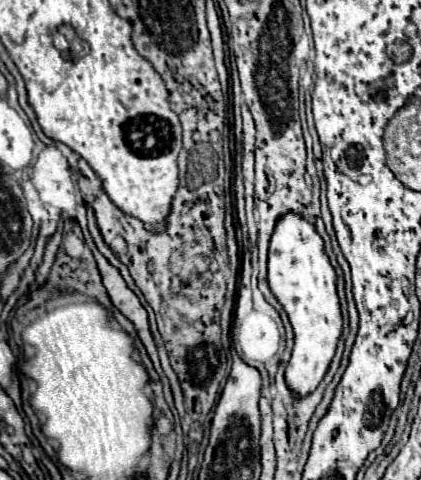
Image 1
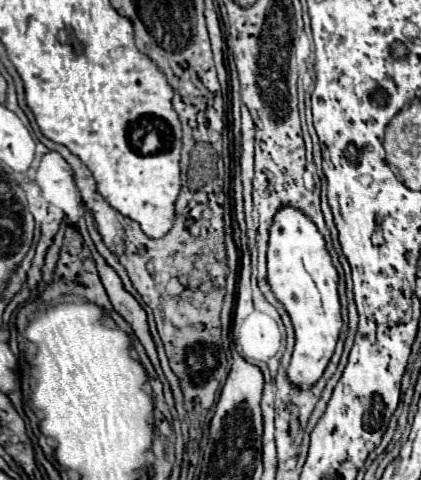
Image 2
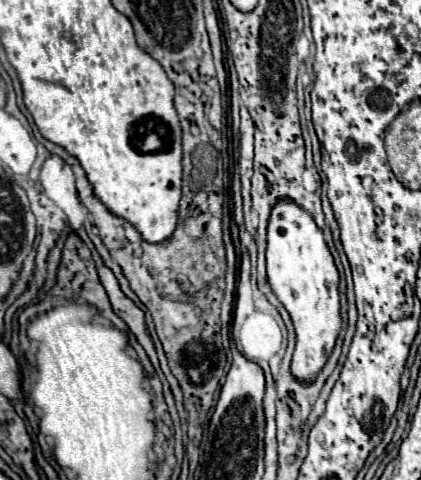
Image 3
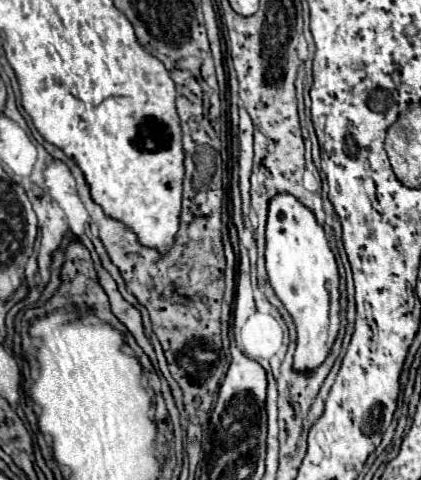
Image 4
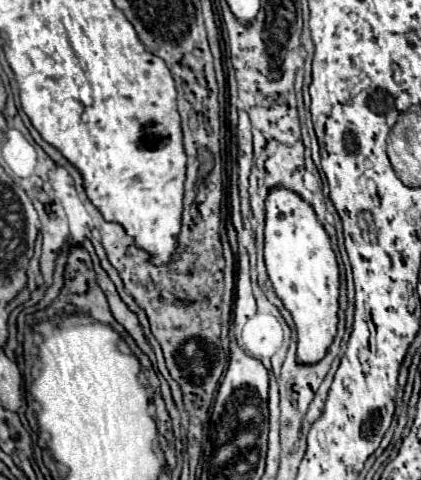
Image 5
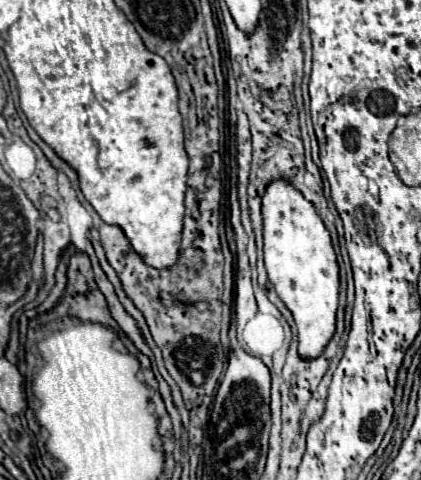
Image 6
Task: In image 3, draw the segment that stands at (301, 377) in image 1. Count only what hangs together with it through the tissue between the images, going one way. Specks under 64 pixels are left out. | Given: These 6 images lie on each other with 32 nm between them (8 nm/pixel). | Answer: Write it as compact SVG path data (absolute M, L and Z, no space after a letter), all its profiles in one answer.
M280 200L272 210L268 224L266 266L272 292L288 310L296 330L296 350L290 364L292 378L312 382L332 354L342 328L338 270L334 266L334 258L326 246L322 230L316 226L314 218L292 200Z

